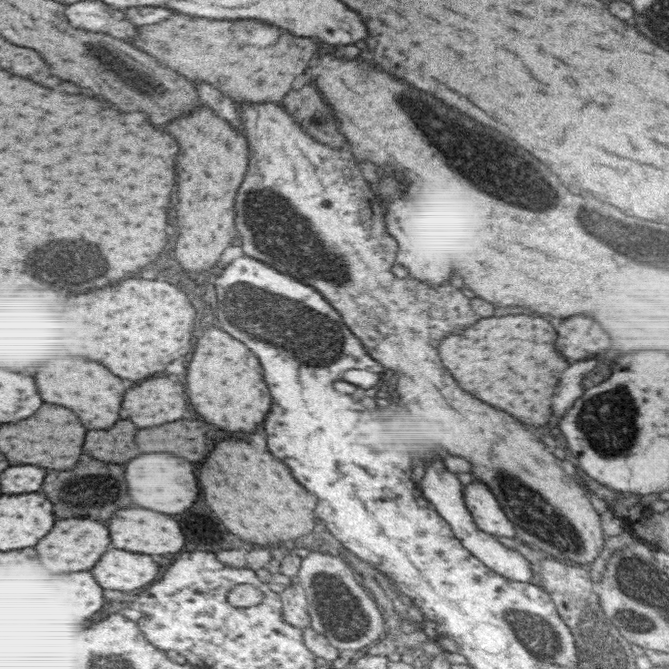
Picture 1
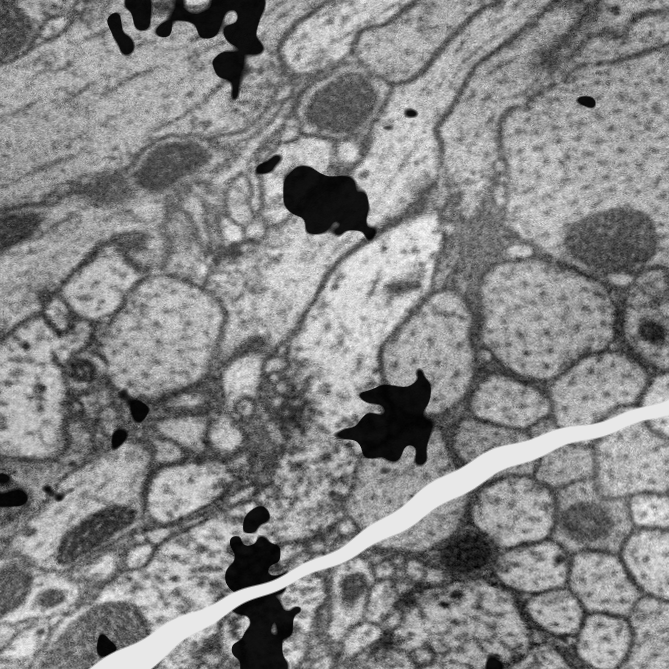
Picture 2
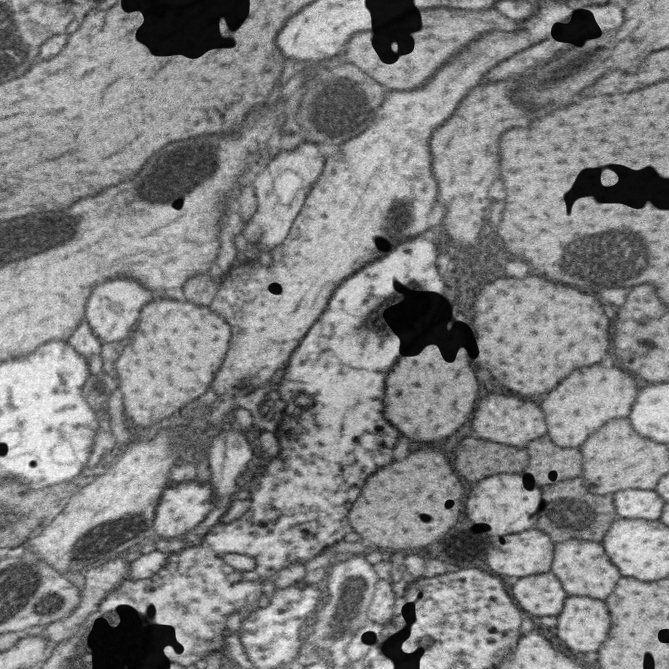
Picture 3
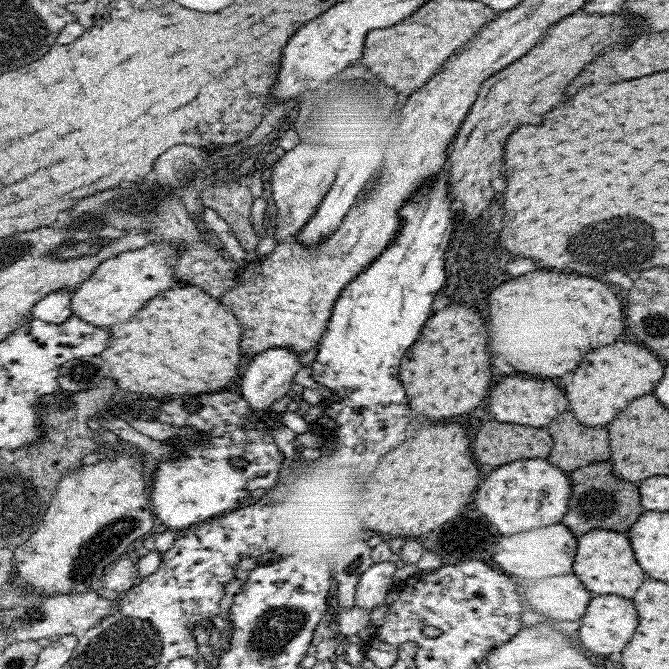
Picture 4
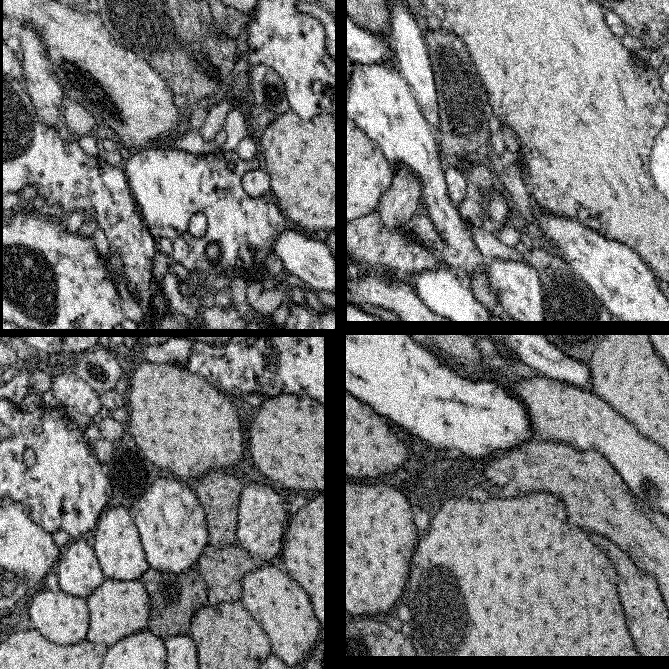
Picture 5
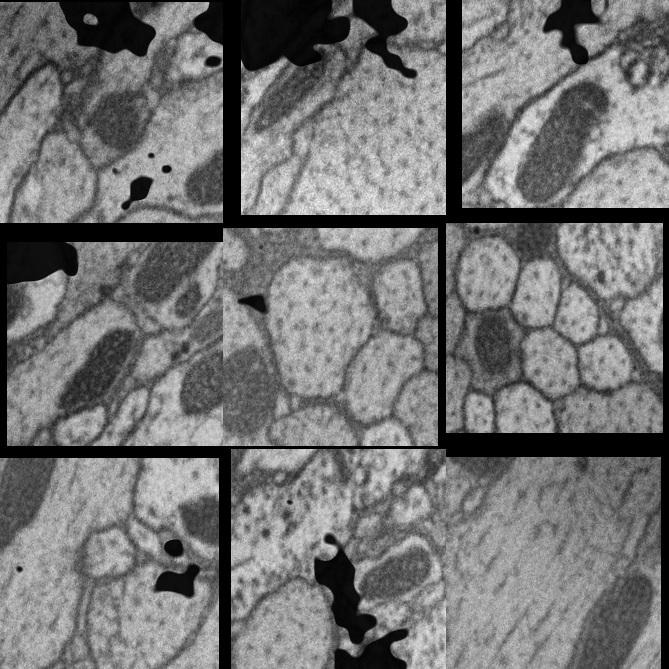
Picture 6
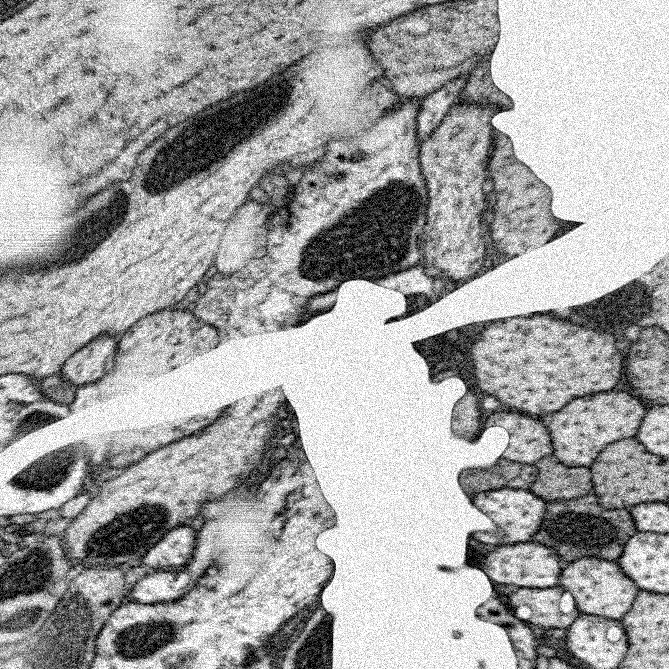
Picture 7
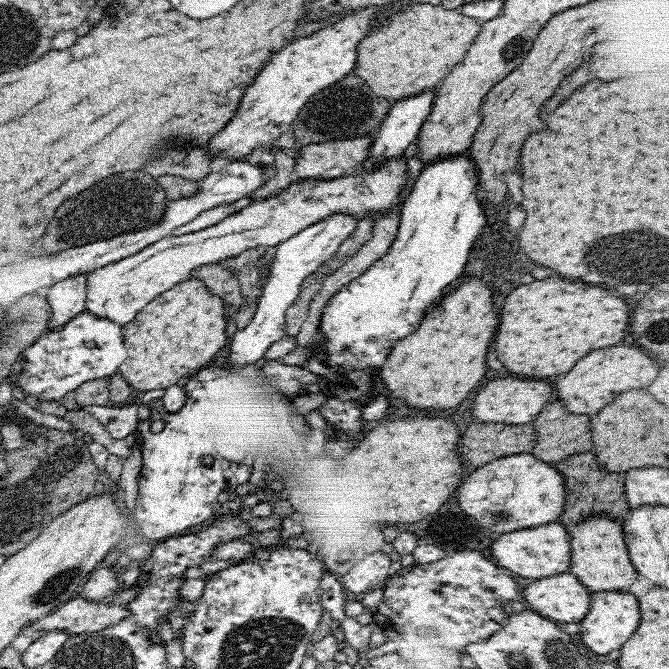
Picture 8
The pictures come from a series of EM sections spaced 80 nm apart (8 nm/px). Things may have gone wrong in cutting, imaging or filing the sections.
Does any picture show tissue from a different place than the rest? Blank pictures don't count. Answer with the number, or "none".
none

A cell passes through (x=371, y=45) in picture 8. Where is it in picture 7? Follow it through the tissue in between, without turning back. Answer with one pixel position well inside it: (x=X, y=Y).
(x=404, y=49)

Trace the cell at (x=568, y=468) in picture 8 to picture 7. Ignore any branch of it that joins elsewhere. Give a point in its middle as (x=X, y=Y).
(x=581, y=528)

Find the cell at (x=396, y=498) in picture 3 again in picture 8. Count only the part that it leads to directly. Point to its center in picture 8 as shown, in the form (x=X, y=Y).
(x=408, y=469)

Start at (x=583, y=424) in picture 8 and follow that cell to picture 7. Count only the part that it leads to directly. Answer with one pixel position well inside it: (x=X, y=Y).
(x=557, y=482)

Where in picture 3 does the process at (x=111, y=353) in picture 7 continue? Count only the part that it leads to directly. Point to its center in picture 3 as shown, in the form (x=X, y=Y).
(x=112, y=311)

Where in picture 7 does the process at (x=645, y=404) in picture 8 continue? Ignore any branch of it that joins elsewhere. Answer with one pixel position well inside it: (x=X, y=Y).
(x=625, y=474)

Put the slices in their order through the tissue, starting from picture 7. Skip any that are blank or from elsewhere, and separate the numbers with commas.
7, 1, 6, 3, 2, 4, 5, 8

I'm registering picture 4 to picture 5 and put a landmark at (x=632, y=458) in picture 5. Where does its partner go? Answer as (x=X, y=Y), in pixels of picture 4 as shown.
(x=490, y=55)

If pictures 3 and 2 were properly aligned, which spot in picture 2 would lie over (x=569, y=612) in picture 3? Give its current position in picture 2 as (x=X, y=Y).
(x=585, y=632)

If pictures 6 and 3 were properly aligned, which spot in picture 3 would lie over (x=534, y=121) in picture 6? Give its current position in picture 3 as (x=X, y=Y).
(x=356, y=299)

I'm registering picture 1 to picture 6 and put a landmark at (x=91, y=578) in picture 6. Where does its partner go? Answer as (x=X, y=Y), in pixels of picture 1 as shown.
(x=554, y=314)

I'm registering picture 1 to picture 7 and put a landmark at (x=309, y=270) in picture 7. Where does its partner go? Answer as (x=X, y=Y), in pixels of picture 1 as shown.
(x=344, y=282)

